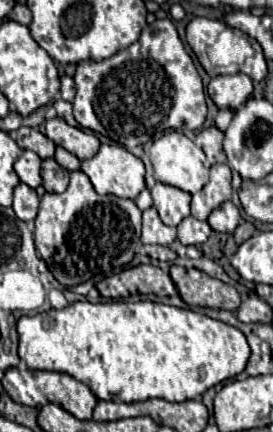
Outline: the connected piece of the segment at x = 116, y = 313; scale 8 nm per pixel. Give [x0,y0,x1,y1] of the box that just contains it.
[18,300,252,404]

